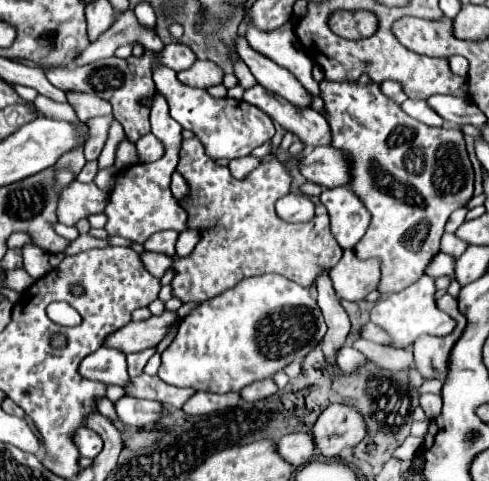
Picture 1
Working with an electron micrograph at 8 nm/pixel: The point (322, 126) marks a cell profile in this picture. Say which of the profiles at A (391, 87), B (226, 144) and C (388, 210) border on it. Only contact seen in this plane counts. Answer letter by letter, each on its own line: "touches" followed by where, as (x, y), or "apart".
A: apart
B: touches (260, 109)
C: touches (329, 128)

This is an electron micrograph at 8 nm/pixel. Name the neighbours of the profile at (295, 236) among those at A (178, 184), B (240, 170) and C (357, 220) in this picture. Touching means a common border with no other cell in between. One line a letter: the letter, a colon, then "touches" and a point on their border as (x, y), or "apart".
A: touches (185, 182)
B: touches (244, 176)
C: touches (332, 232)

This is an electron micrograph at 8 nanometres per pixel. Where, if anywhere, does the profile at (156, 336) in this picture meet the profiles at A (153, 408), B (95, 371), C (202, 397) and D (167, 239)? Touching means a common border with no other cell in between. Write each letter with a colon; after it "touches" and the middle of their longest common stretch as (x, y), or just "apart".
A: apart
B: touches (116, 349)
C: apart
D: apart

